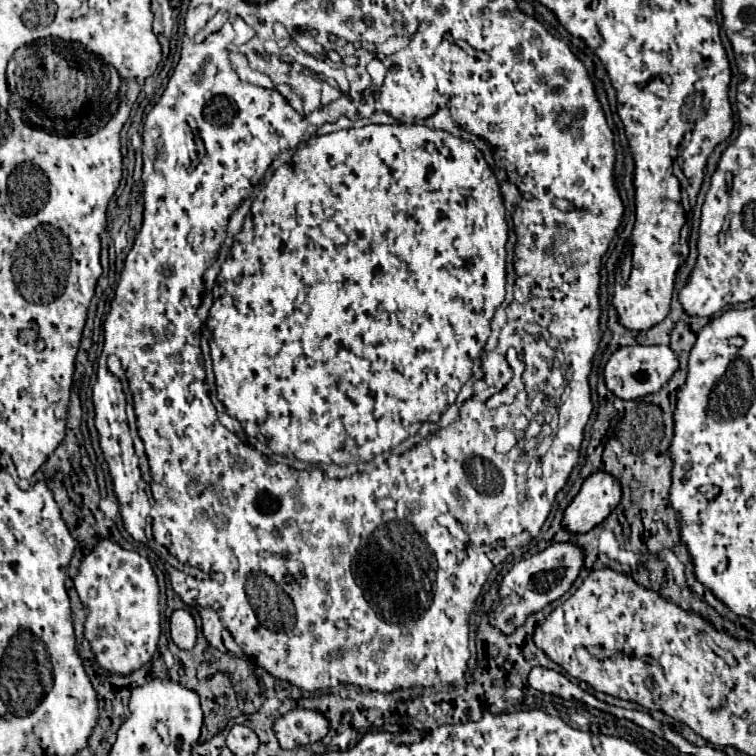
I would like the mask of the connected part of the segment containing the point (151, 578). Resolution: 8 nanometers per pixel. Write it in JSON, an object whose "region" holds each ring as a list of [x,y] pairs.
{"region":[[[100,539],[92,553],[80,563],[74,587],[84,607],[88,607],[84,629],[96,663],[118,675],[128,675],[146,665],[156,653],[160,639],[158,581],[148,559],[122,549],[110,539]]]}

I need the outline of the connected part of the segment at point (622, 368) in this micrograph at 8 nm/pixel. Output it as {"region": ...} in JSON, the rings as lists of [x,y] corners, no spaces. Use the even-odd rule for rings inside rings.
{"region":[[[668,345],[620,347],[604,365],[604,385],[620,399],[640,399],[644,395],[656,393],[674,375],[676,369],[678,359]]]}

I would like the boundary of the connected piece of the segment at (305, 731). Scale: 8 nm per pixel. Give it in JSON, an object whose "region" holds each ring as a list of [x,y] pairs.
{"region":[[[290,709],[274,721],[272,729],[282,749],[296,749],[324,739],[330,721],[316,709]]]}

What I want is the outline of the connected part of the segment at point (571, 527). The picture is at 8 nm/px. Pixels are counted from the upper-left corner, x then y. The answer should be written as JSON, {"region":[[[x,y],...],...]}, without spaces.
{"region":[[[604,471],[592,473],[566,507],[562,527],[570,533],[588,533],[614,511],[620,503],[620,495],[620,485],[612,475]]]}

